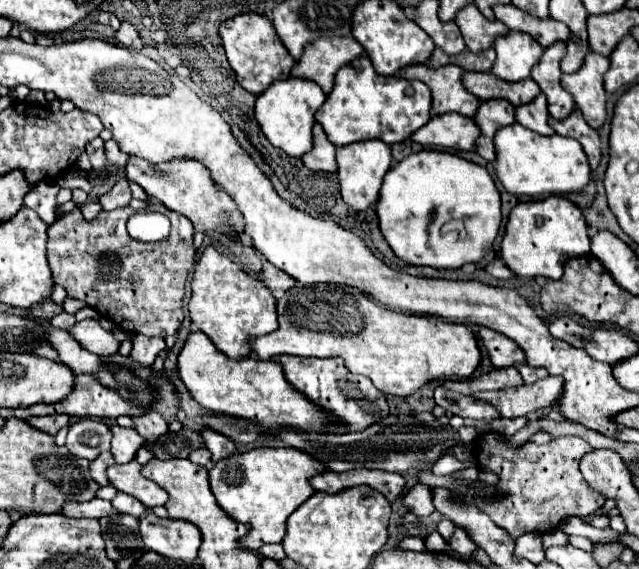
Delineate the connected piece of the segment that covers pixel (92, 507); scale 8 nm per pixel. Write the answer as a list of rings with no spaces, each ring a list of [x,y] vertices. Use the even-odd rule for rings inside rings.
[[[93,497],[91,501],[85,501],[85,503],[65,503],[65,511],[61,511],[61,515],[65,517],[95,517],[95,519],[101,519],[101,517],[107,517],[107,515],[113,515],[117,513],[111,505],[111,501],[103,501],[99,497]]]

